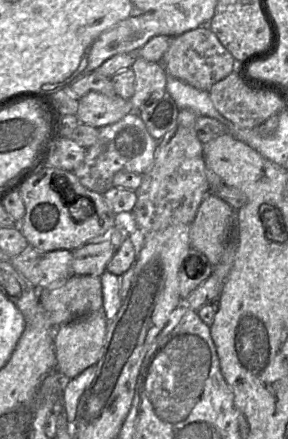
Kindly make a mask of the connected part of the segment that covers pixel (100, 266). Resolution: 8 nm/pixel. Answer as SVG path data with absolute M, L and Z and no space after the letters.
M114 226L106 233L106 236L72 250L72 274L101 277L108 262L125 239L126 230Z

